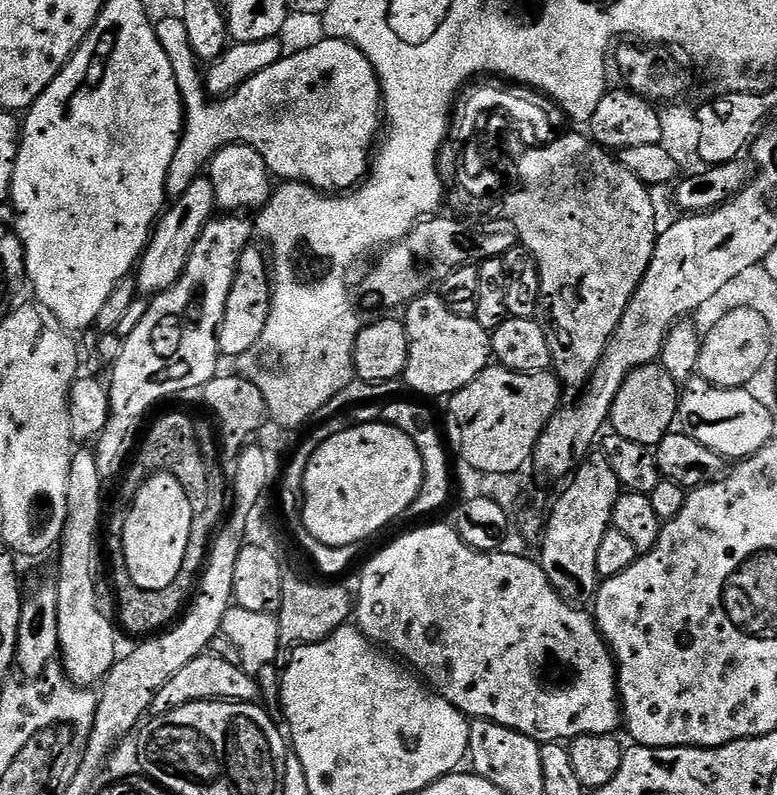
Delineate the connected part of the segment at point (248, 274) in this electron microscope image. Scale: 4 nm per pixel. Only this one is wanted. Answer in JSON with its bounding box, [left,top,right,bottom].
[216,250,272,357]

